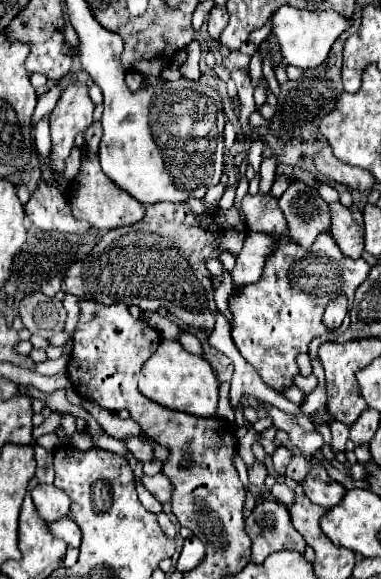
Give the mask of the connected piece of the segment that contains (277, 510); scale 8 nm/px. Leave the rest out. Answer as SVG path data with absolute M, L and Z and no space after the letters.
M261 501L245 519L245 531L253 541L251 561L261 563L269 553L281 549L293 549L305 553L307 543L303 543L299 531L295 531L289 511L275 501Z

